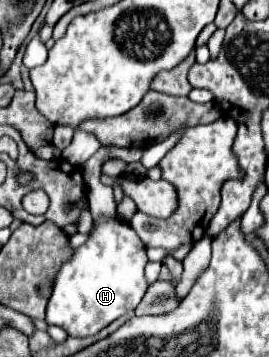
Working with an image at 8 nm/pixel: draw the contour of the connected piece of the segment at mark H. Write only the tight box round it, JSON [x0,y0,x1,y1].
[46,217,148,337]

